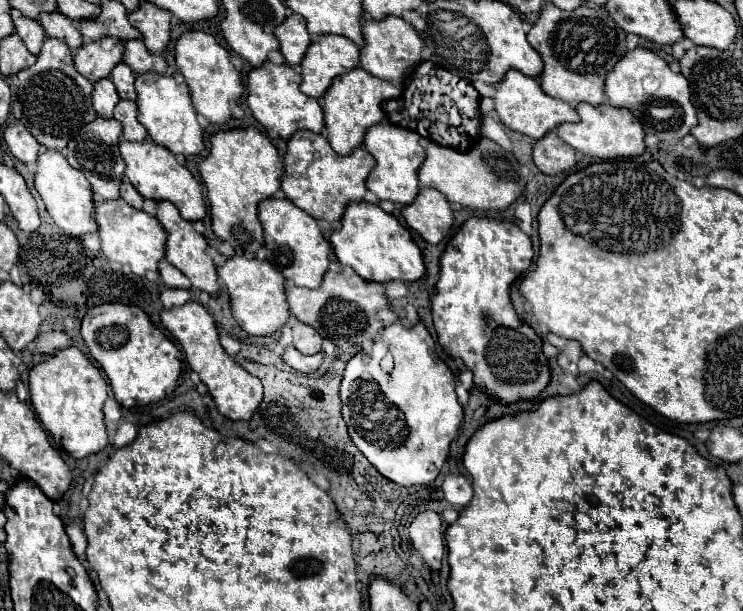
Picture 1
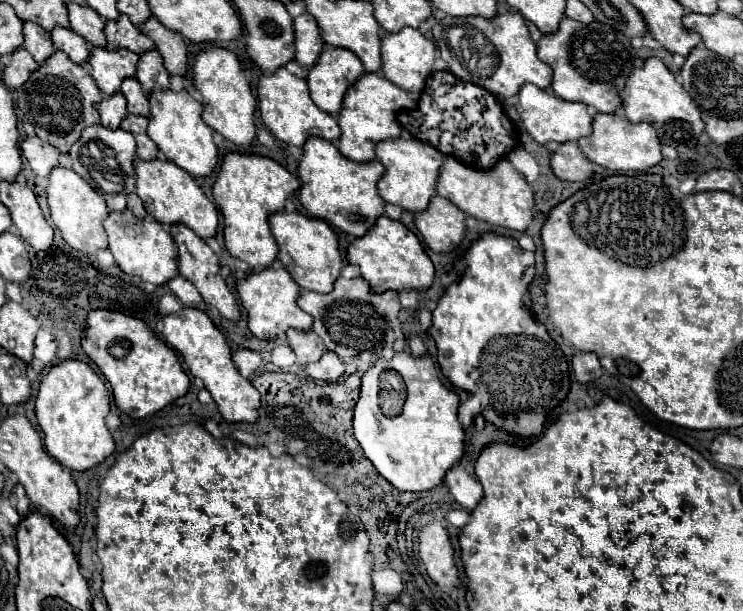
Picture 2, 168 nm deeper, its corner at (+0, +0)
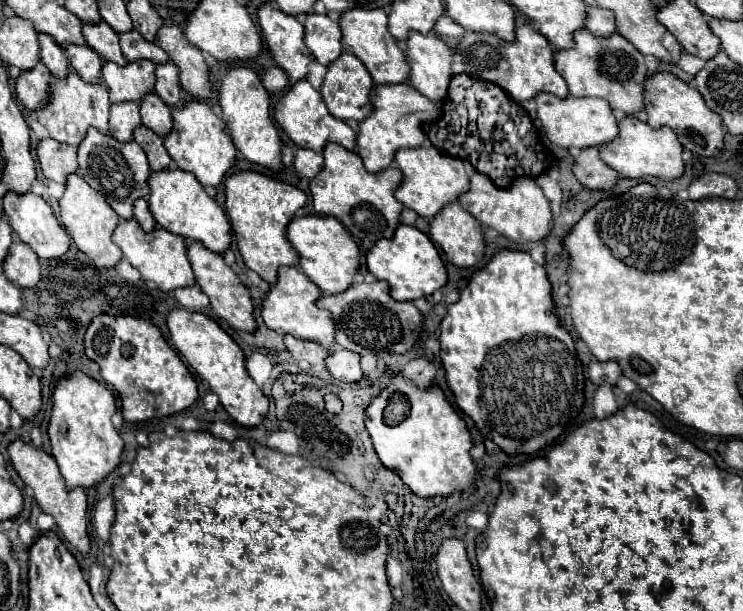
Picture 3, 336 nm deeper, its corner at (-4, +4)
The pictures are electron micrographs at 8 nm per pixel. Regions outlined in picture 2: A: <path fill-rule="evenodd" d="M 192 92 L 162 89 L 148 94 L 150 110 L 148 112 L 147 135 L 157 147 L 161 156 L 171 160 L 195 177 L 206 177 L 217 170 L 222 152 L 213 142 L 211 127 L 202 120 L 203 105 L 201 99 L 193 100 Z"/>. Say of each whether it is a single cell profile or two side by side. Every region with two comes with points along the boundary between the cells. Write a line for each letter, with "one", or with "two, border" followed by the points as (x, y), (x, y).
A: one

